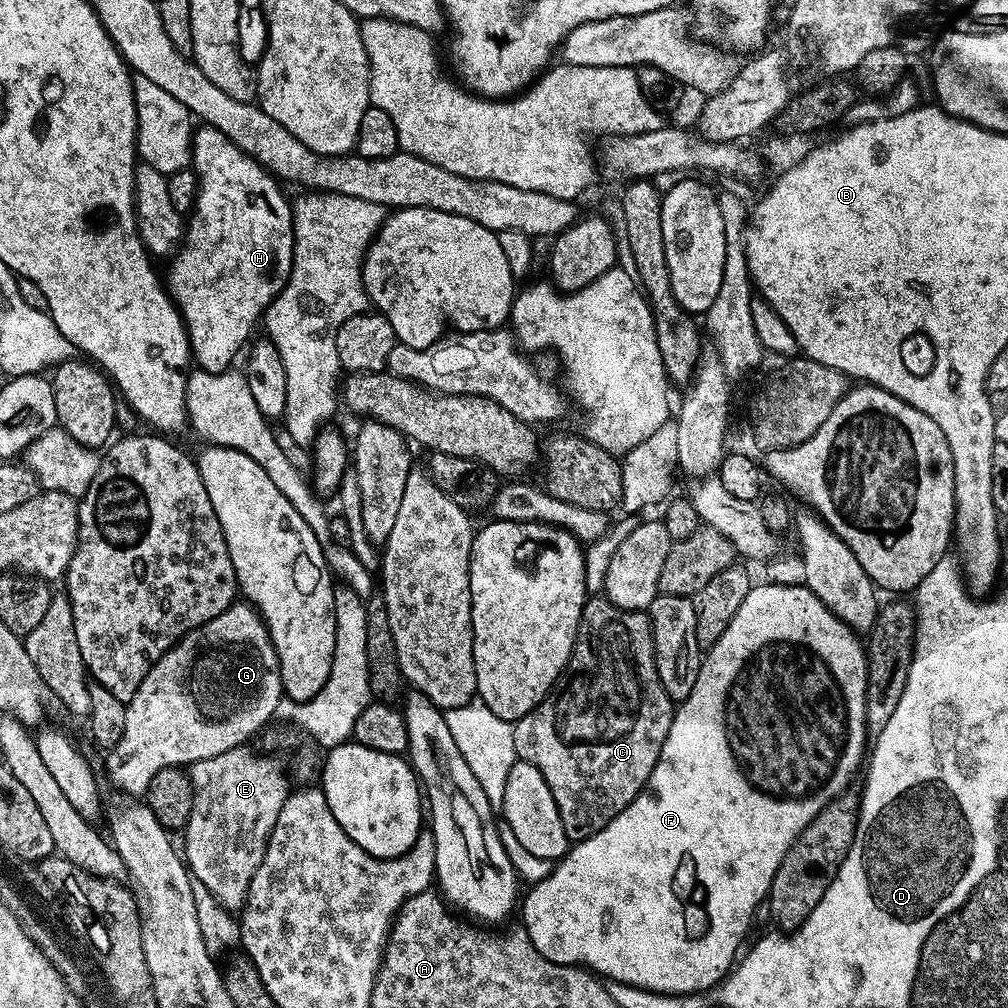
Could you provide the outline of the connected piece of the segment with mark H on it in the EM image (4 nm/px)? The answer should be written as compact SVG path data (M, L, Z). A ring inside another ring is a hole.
M200 126L192 132L192 158L191 167L194 169L196 176L200 179L198 194L196 195L196 206L190 213L190 219L186 224L186 231L182 243L175 249L171 257L172 265L168 268L168 280L166 276L166 291L171 296L172 301L176 304L180 316L184 320L184 326L188 329L188 347L190 356L193 361L196 360L201 369L205 372L222 372L229 367L228 364L240 352L240 347L244 343L249 343L248 335L252 332L252 327L256 323L261 323L262 317L267 313L268 307L274 302L274 298L284 289L286 282L291 276L292 251L294 250L294 238L292 237L292 204L290 200L284 197L281 185L275 176L268 169L264 168L256 161L253 156L248 156L222 130Z

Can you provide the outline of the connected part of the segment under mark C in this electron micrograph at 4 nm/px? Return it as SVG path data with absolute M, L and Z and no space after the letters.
M592 594L584 602L584 609L580 615L578 630L576 631L576 641L568 659L566 675L555 694L545 696L538 707L530 710L521 720L513 723L514 750L517 754L522 754L523 759L530 761L534 766L538 766L542 778L546 778L546 786L550 786L550 790L554 794L554 802L558 806L558 814L564 819L565 828L569 830L575 830L575 828L595 830L607 826L619 812L626 810L626 806L630 806L630 802L634 802L634 798L639 792L647 788L650 774L660 760L660 751L666 742L666 734L670 734L673 715L674 701L666 694L666 690L658 678L652 623L648 621L647 611L631 612L630 610L622 610L618 606L614 606L614 602L610 602L607 596Z

